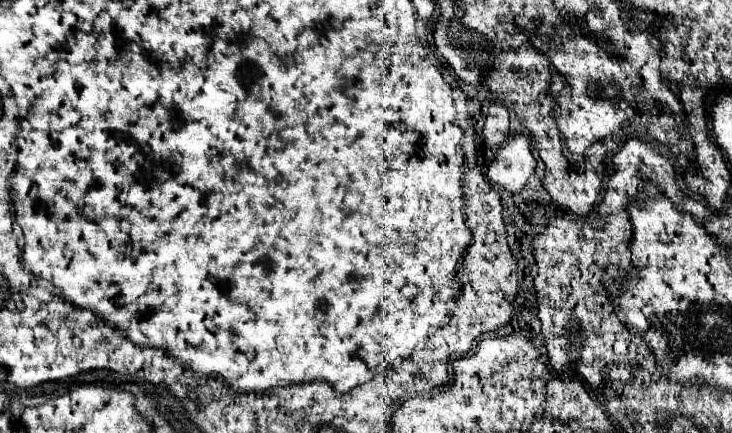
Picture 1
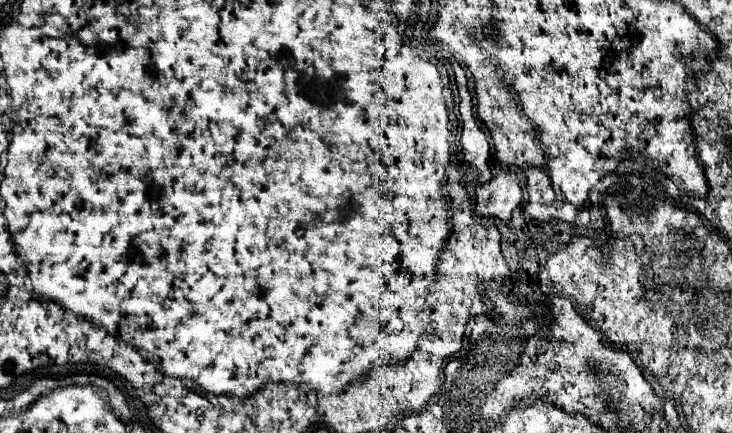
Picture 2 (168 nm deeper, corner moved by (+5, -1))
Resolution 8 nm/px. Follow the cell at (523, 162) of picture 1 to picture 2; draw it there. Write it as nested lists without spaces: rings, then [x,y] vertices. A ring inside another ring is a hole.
[[[500,172],[488,184],[476,188],[474,212],[482,218],[498,218],[504,224],[510,222],[512,210],[522,200],[522,188],[518,186],[518,176],[512,172]]]

